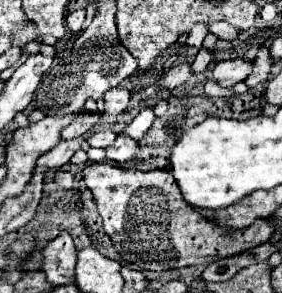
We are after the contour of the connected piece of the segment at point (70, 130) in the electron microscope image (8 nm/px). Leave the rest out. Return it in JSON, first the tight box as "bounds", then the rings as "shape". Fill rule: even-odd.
{"bounds":[62,112,100,140],"shape":[[[80,112],[64,130],[62,130],[62,138],[64,140],[70,140],[70,138],[78,138],[86,132],[90,132],[90,128],[94,124],[98,124],[100,120],[100,114],[94,114],[94,112]]]}

